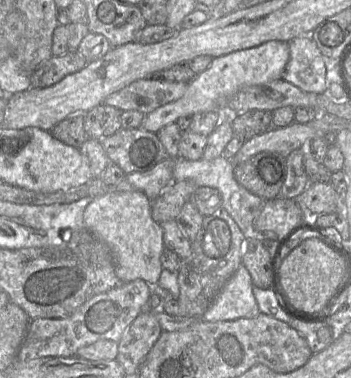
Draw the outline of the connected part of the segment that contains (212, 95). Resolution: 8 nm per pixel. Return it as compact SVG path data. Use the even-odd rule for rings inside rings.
M268 41L256 47L213 58L211 65L188 83L183 97L145 115L141 128L156 134L164 126L176 123L180 117L211 111L223 112L225 116L229 100L240 89L281 79L288 61L289 45L282 41Z

